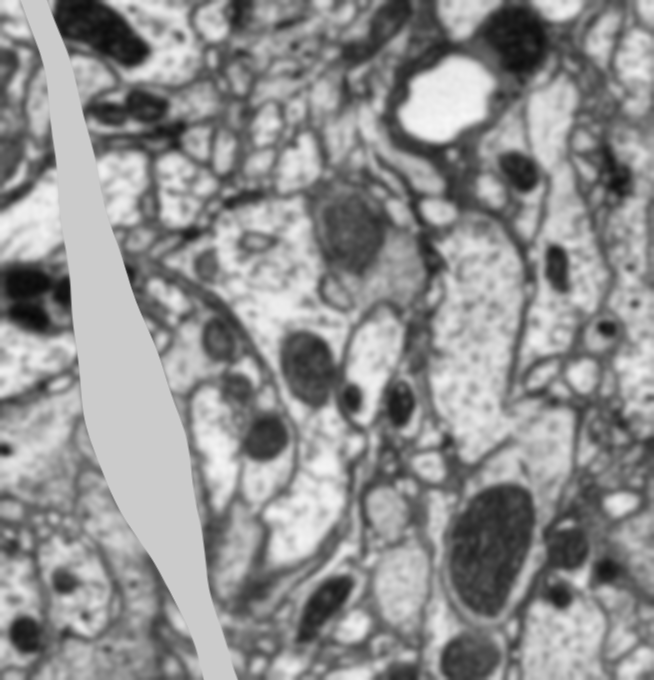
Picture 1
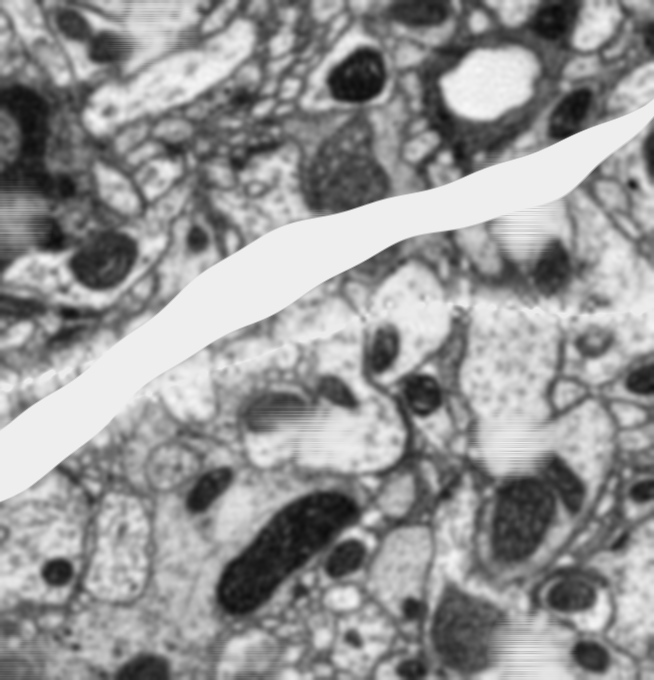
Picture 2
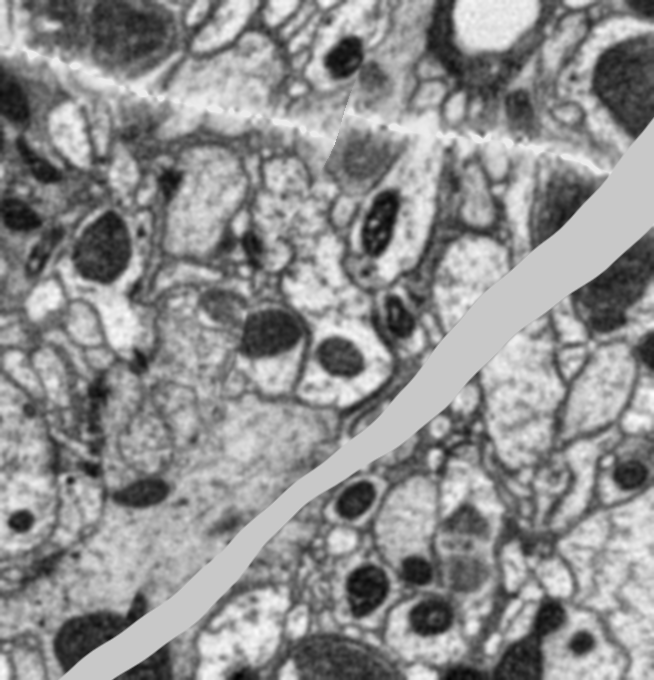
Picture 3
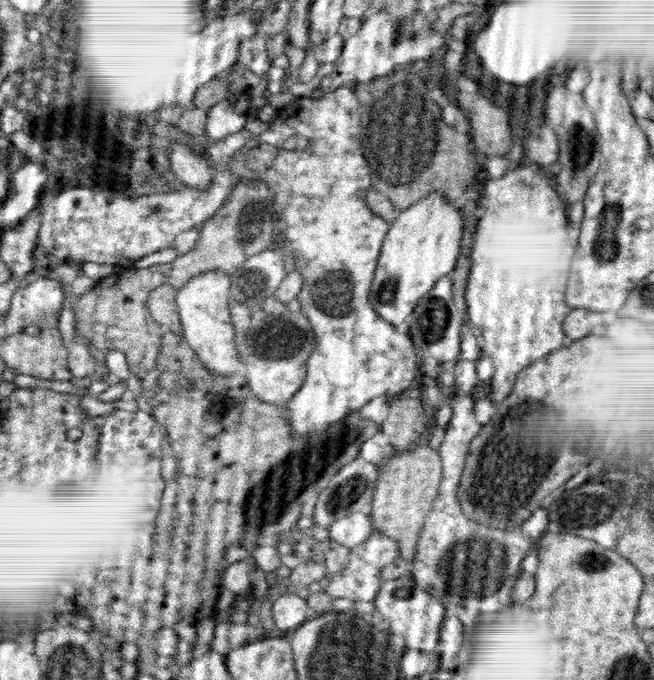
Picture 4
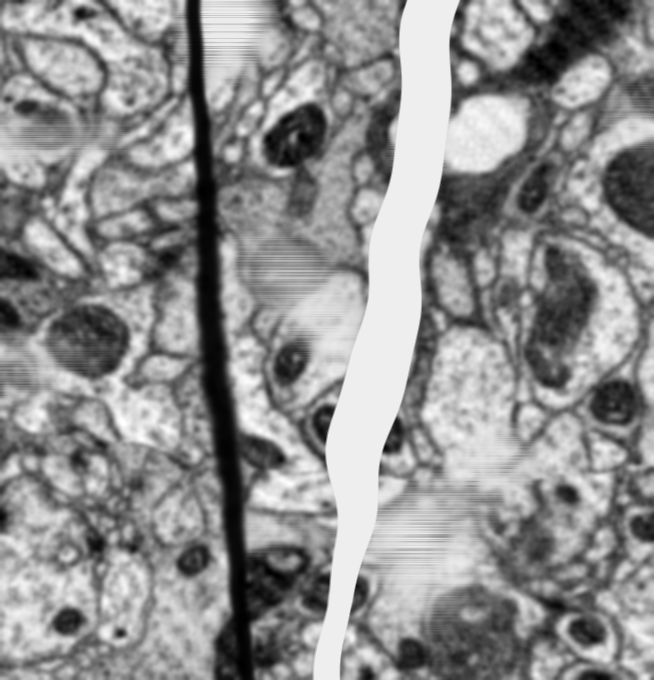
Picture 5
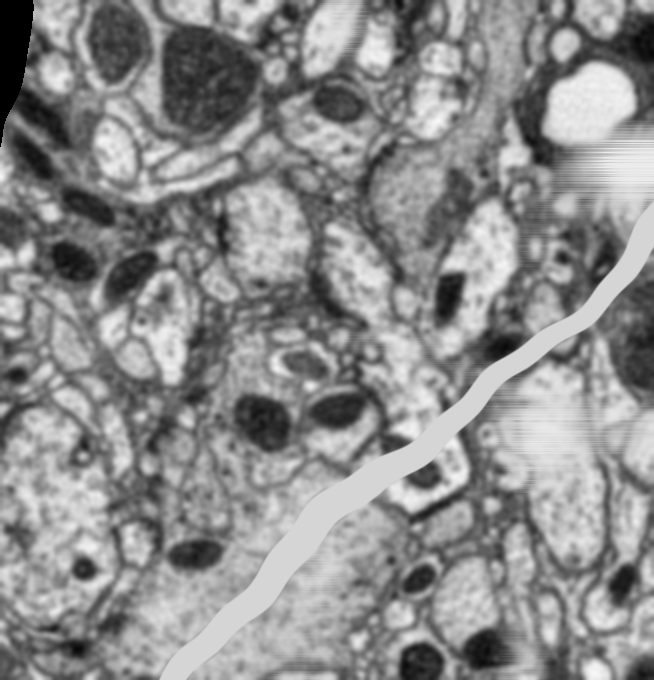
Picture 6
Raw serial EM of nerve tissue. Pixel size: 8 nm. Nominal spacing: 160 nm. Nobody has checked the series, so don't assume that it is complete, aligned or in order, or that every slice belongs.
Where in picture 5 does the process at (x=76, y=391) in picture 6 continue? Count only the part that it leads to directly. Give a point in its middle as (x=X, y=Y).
(x=58, y=470)

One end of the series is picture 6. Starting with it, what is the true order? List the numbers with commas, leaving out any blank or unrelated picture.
6, 3, 5, 2, 4, 1

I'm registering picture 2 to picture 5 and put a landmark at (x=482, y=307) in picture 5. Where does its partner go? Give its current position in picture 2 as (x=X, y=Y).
(x=517, y=290)

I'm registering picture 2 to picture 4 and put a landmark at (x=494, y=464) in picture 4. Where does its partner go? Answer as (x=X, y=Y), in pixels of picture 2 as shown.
(x=485, y=543)

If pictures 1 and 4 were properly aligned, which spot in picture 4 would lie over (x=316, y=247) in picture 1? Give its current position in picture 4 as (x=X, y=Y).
(x=366, y=153)

